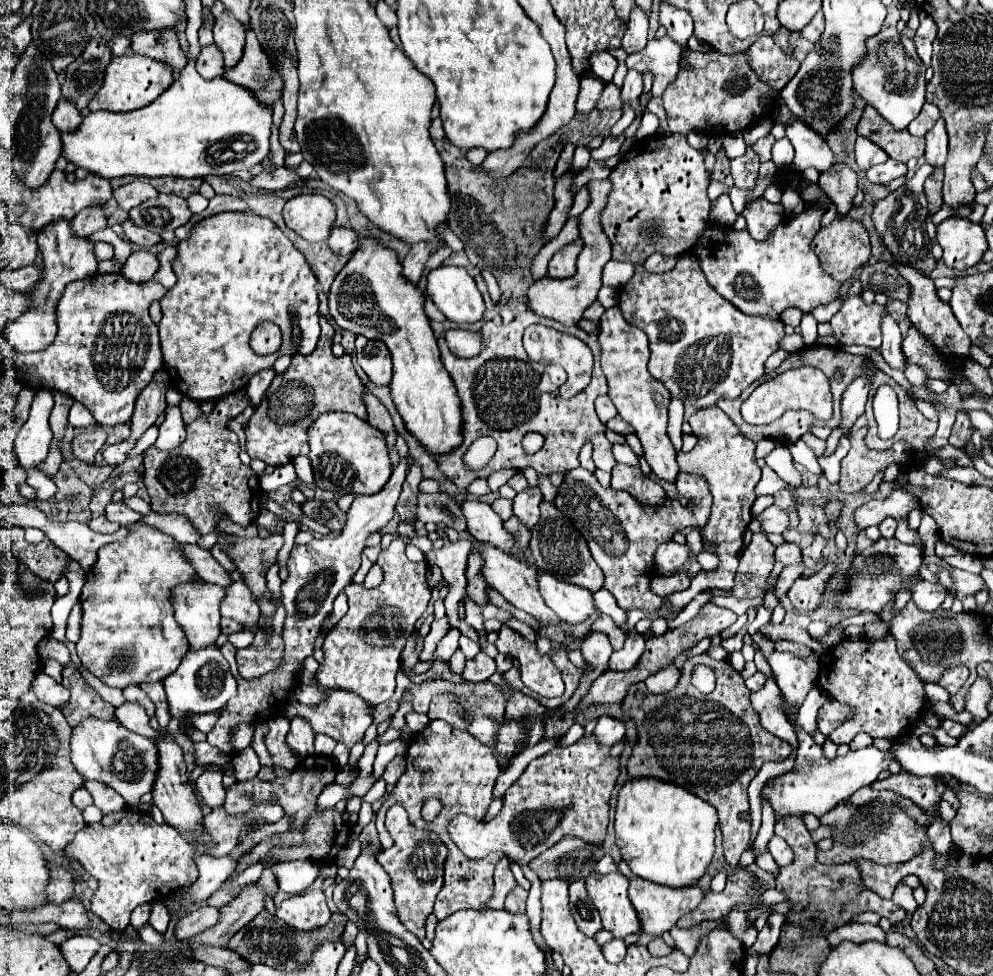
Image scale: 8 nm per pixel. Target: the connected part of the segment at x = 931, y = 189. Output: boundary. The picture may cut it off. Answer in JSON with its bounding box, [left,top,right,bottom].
[925,170,943,210]

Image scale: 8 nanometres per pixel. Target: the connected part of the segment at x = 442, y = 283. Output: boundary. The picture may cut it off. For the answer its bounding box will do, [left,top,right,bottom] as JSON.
[425,266,485,324]

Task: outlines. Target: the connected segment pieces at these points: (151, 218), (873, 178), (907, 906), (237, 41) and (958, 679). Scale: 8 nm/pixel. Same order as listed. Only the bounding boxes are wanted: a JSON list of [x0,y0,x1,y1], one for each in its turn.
[[129,194,191,234],[865,160,907,184],[893,881,917,914],[213,12,247,70],[939,664,969,692]]

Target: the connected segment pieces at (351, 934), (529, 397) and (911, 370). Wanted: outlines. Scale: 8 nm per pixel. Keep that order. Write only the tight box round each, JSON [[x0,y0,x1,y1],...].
[[341,921,357,949],[437,312,615,494],[905,364,929,388]]

